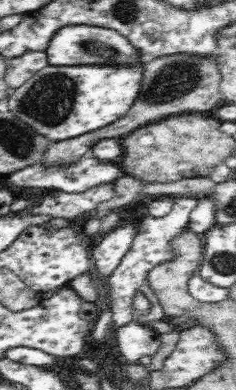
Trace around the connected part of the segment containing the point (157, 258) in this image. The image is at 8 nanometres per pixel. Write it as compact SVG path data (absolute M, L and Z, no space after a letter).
M175 196L172 198L172 209L168 215L164 217L146 216L138 221L135 226L137 233L131 243L130 249L124 254L120 263L115 267L110 277L106 280L110 285L110 305L112 306L112 324L118 327L128 325L130 321L134 320L134 308L132 308L132 301L134 295L140 291L146 298L152 299L150 312L144 316L143 323L163 321L167 322L167 316L163 312L162 305L157 299L154 299L151 286L149 285L148 275L149 271L154 269L154 266L160 263L168 263L176 257L176 252L172 250L172 239L182 235L184 229L187 229L188 223L192 221L192 211L198 205L198 197L196 196Z

